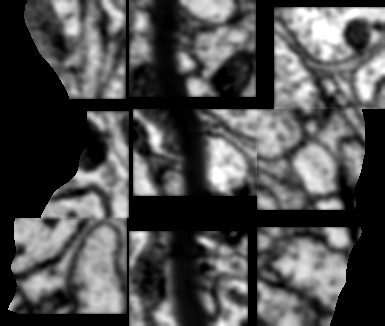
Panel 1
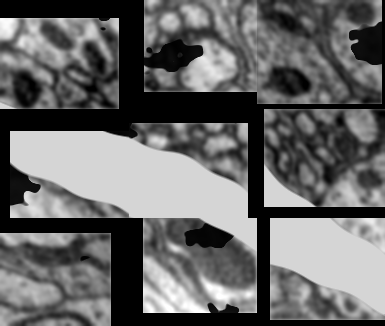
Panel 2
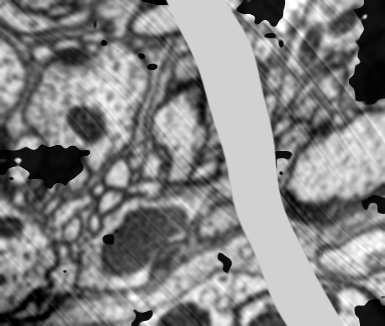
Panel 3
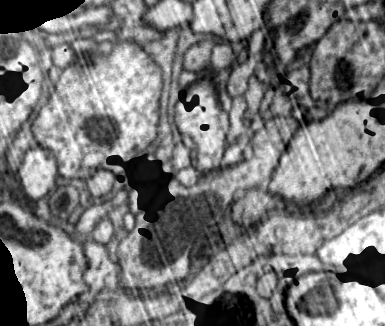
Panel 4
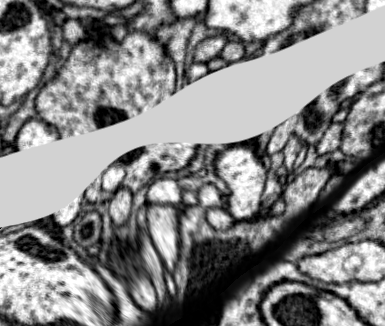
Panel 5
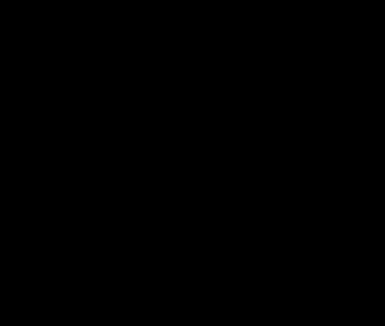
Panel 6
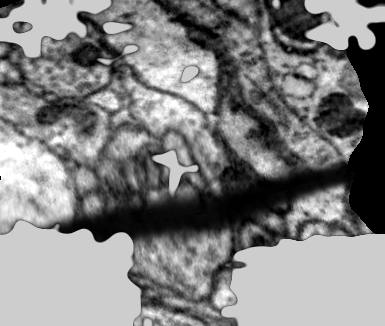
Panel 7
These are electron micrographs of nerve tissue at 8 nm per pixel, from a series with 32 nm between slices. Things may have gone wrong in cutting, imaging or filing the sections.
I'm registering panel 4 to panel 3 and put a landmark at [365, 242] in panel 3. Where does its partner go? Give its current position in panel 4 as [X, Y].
[363, 226]

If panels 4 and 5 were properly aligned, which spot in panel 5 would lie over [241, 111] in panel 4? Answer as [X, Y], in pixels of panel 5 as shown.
[279, 165]

